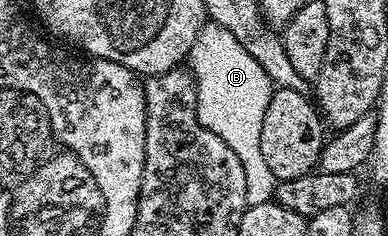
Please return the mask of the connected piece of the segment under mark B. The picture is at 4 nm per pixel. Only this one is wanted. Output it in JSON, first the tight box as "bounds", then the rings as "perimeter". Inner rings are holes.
{"bounds":[187,21,279,206],"perimeter":[[[207,21],[199,29],[195,45],[191,45],[187,67],[197,82],[199,121],[211,129],[215,137],[223,137],[223,141],[231,145],[235,157],[239,157],[239,165],[243,165],[243,173],[247,173],[249,206],[270,202],[279,181],[263,158],[259,133],[263,129],[263,113],[267,113],[267,101],[271,101],[275,85],[267,77],[263,65],[259,65],[259,61],[255,61],[255,57],[251,57],[243,45],[239,45],[231,29],[223,29],[223,25]]]}

